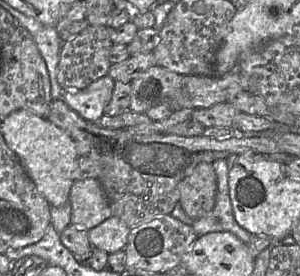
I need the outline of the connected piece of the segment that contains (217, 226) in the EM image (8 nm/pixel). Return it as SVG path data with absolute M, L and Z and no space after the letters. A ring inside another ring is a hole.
M219 159L213 162L213 167L218 184L213 210L206 216L195 219L189 217L184 212L181 204L177 202L171 215L184 224L191 226L198 236L212 232L228 231L247 244L253 234L241 227L234 217L228 187L228 173L230 170L228 162L226 159Z

